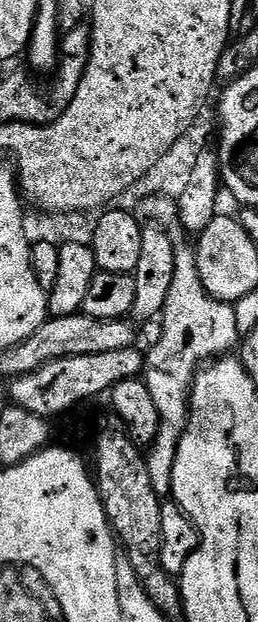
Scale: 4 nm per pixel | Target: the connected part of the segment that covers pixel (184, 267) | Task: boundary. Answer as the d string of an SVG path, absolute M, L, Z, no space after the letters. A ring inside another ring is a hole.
M179 258L178 268L172 281L172 289L168 289L166 308L162 310L160 324L162 323L162 340L148 351L148 366L144 372L144 382L148 385L148 393L152 393L152 401L156 401L156 413L160 413L160 429L156 441L148 448L146 464L148 474L152 476L152 489L160 496L169 496L172 492L172 473L176 465L176 457L180 449L180 441L188 430L190 422L190 391L194 387L194 376L203 365L226 357L230 351L239 346L240 332L236 325L236 313L229 303L221 303L206 294L204 285L200 281L198 264L193 258Z

